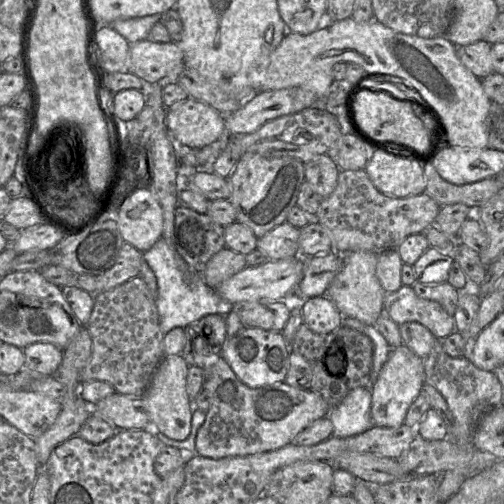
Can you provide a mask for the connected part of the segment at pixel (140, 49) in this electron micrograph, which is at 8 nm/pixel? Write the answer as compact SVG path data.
M150 39L130 44L129 72L149 84L176 81L184 68L183 52L173 41L158 43Z

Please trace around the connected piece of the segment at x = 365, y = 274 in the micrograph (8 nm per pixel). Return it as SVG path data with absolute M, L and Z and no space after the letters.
M354 251L343 255L343 265L331 282L326 295L329 297L344 318L355 318L366 325L376 324L384 311L386 292L376 275L376 265L380 252Z

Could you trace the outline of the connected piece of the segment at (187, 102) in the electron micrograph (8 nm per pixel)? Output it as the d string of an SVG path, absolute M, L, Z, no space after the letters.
M189 97L167 109L166 123L179 147L200 149L226 135L224 116Z

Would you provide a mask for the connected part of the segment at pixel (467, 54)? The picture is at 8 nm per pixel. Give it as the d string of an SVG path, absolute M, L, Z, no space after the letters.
M485 40L456 46L460 61L479 79L495 72L492 59L492 45Z

